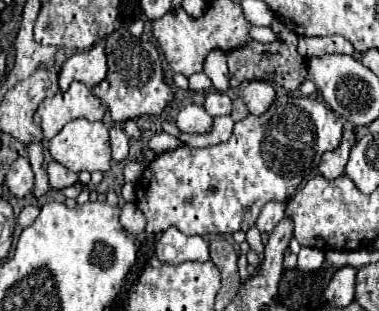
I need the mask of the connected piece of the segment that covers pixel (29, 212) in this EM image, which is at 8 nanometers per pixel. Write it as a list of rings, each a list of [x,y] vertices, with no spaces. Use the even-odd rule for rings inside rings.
[[[28,205],[28,207],[24,207],[24,209],[22,209],[22,213],[18,215],[18,225],[28,227],[28,225],[32,225],[32,223],[34,223],[34,219],[36,219],[36,217],[38,217],[38,207]]]

